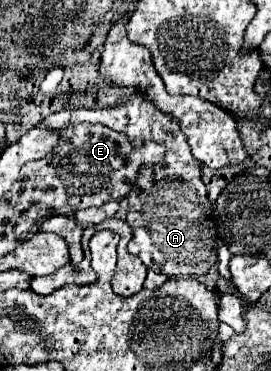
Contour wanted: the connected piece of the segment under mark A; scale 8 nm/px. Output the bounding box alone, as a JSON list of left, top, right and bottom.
[70,93,218,289]

